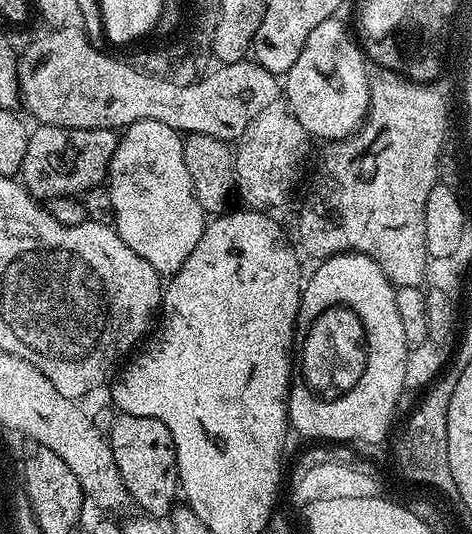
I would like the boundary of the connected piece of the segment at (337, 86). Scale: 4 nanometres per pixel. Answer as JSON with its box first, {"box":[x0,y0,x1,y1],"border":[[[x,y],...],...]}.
{"box":[282,18,370,142],"border":[[[333,18],[326,22],[318,22],[314,30],[310,30],[310,38],[306,38],[306,46],[302,46],[302,54],[294,61],[294,66],[282,80],[282,96],[288,108],[306,126],[312,138],[320,142],[344,140],[352,136],[364,125],[368,116],[368,103],[370,102],[370,71],[366,65],[366,56],[361,45],[354,39],[353,33],[348,33],[346,25],[340,18]]]}

